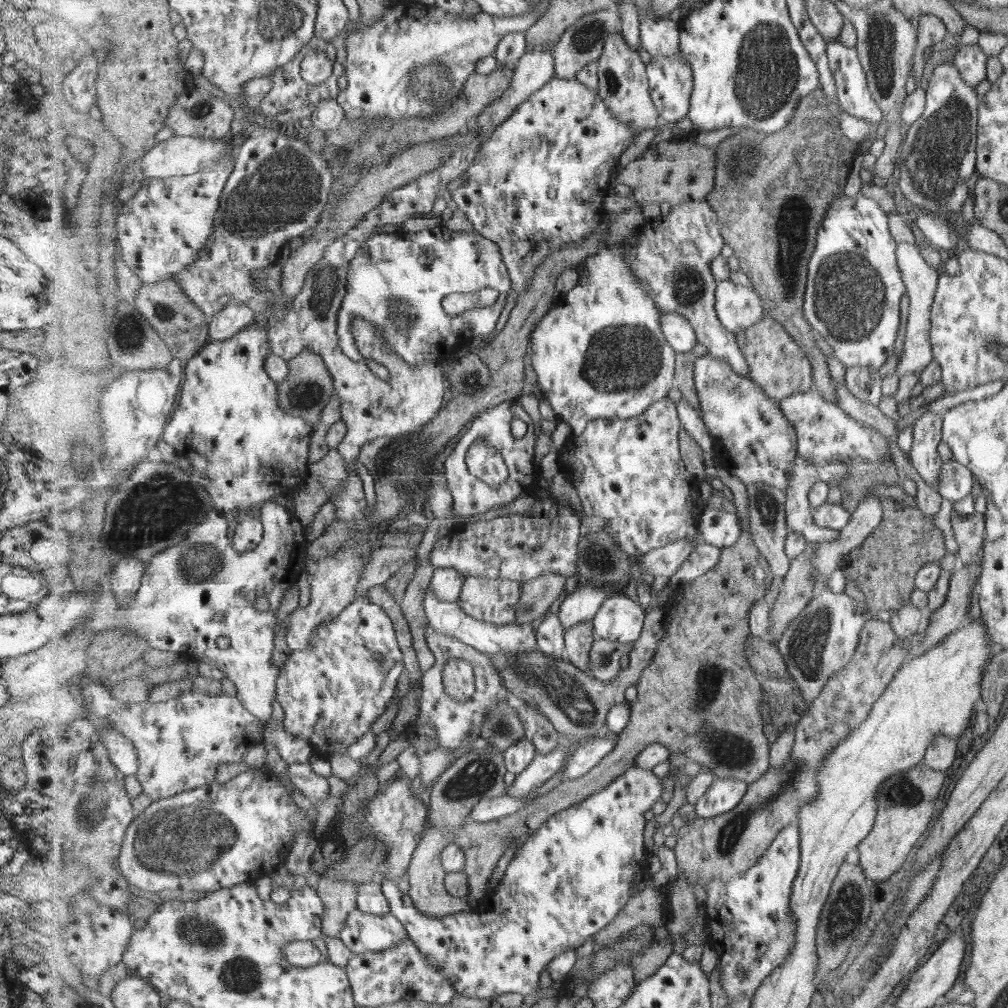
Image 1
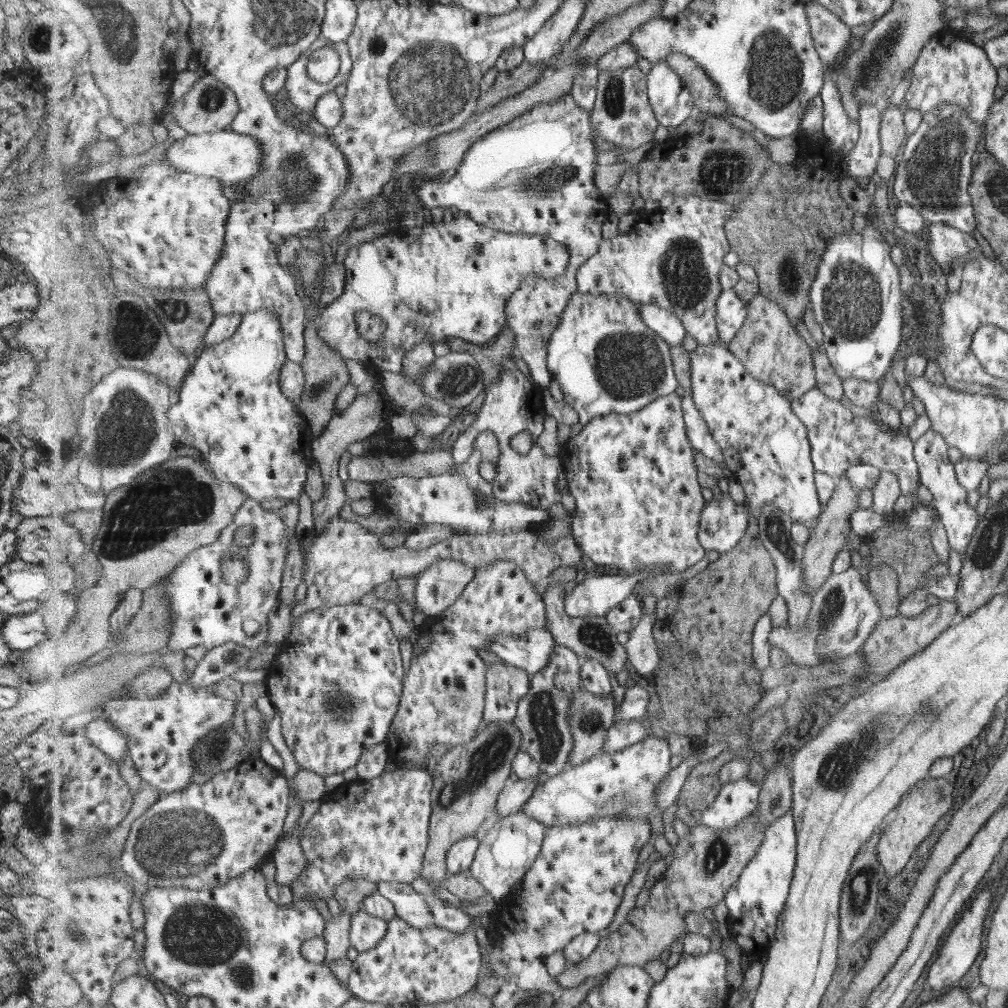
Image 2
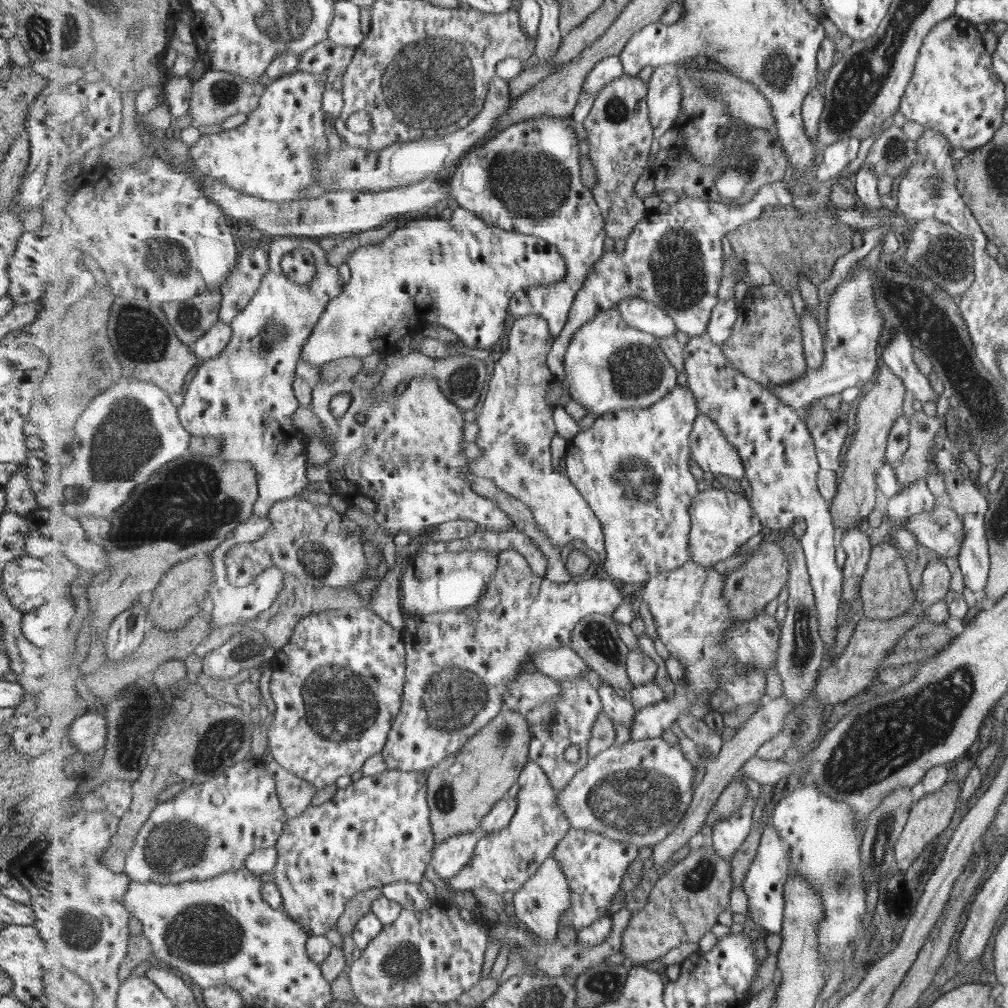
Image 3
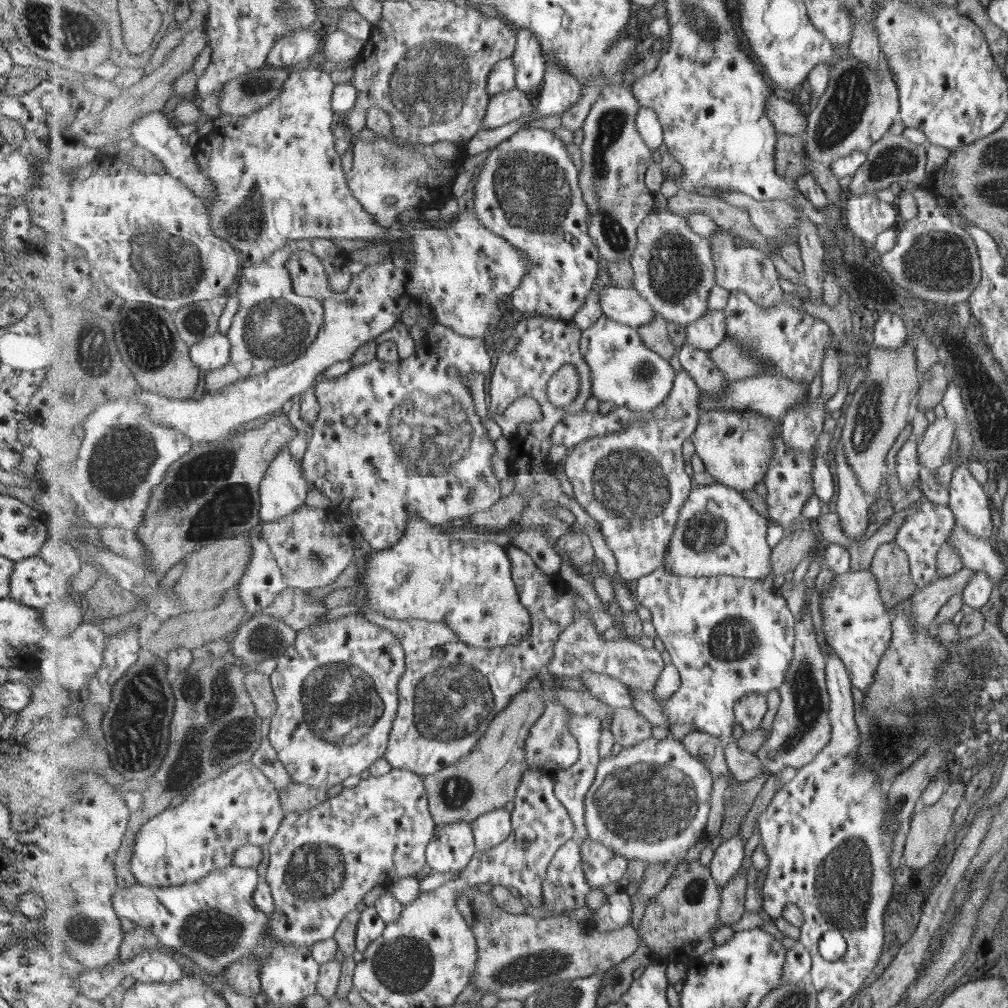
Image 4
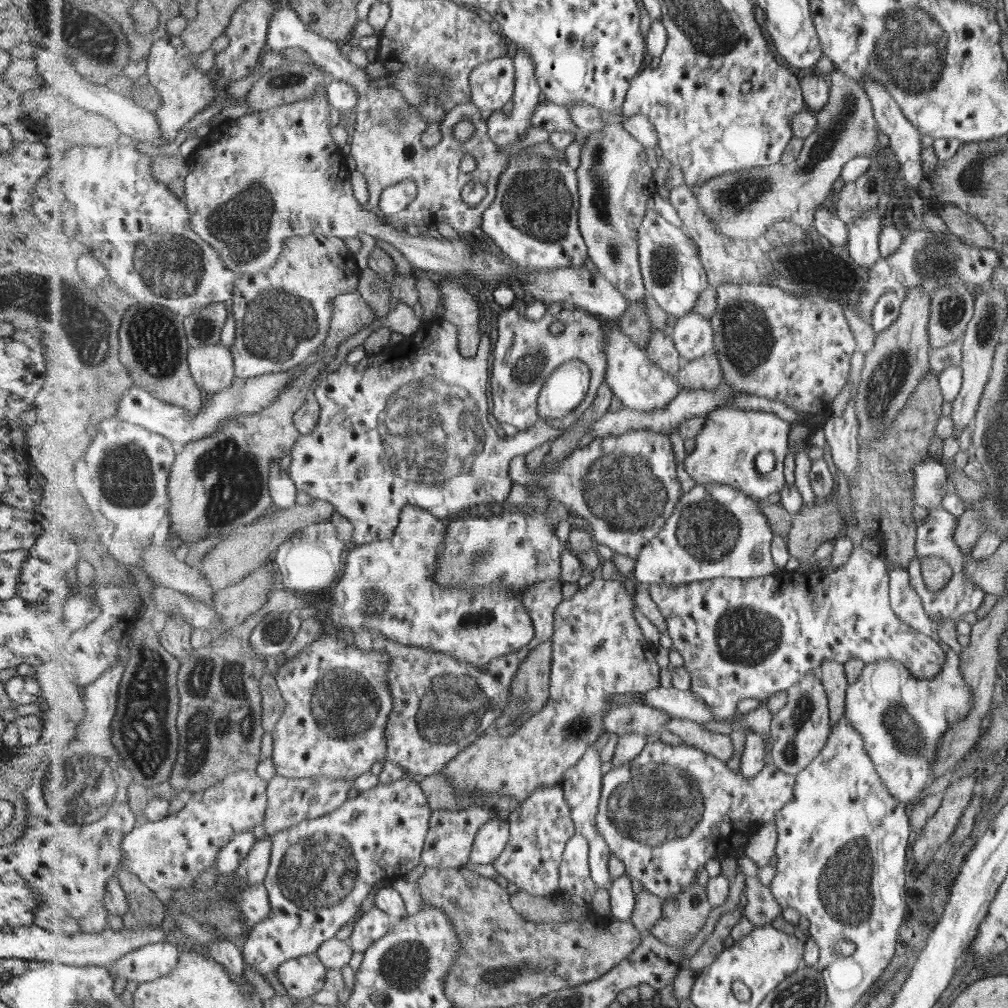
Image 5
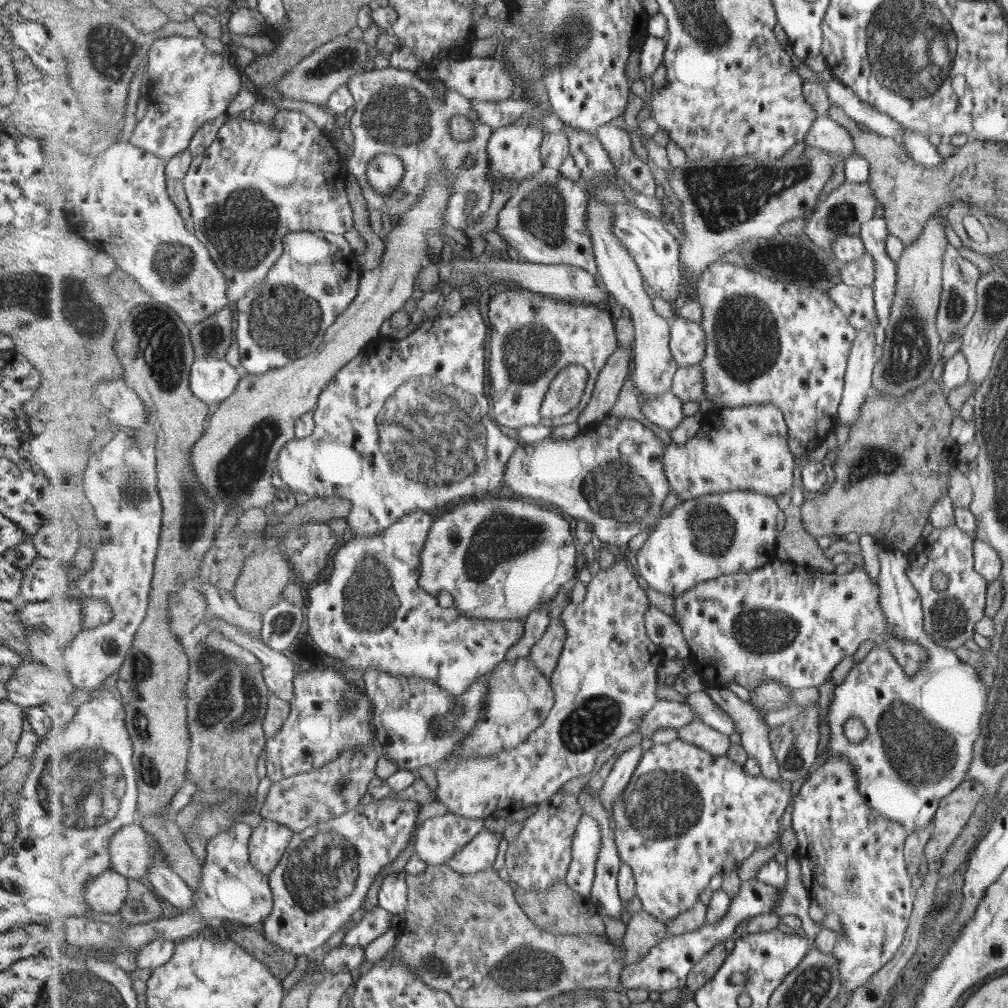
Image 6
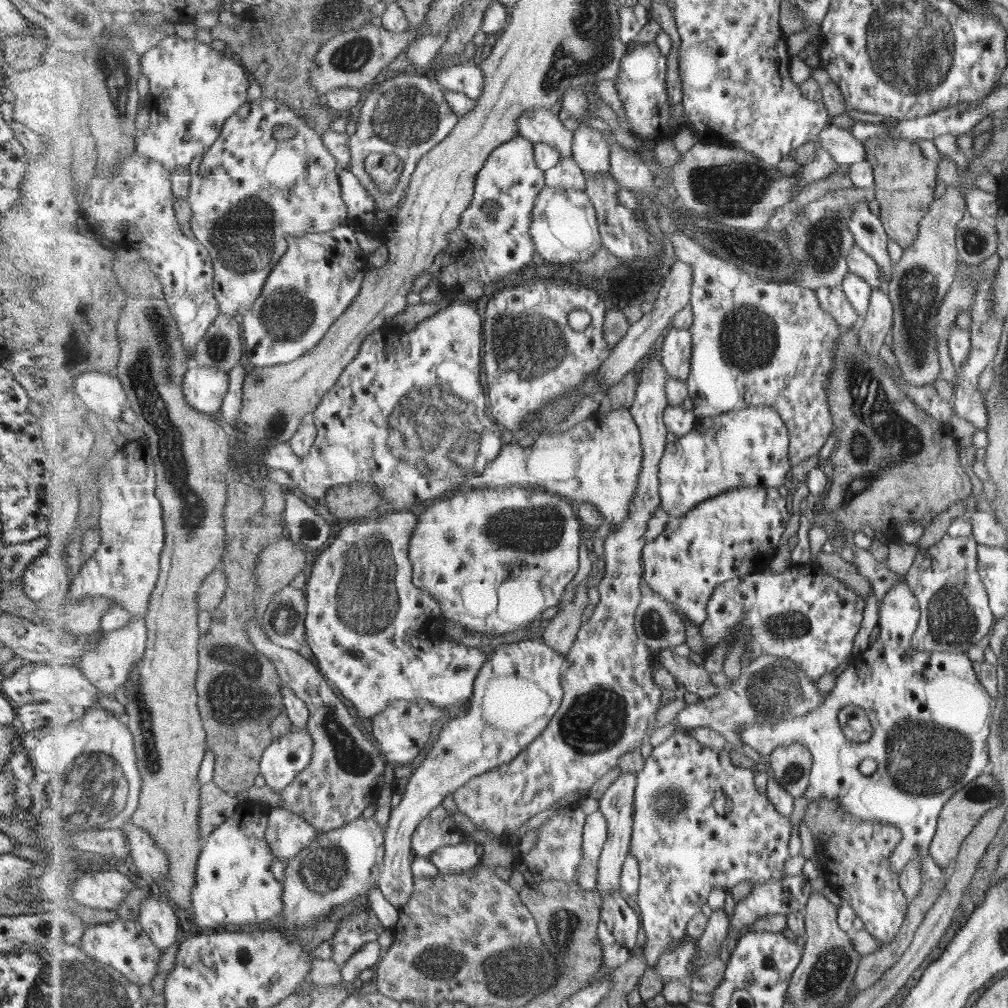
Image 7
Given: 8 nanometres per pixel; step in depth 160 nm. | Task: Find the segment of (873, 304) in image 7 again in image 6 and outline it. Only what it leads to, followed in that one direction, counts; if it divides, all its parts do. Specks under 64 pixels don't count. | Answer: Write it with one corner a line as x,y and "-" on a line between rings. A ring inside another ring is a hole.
871,329
859,330
850,353
846,387
838,412
841,422
852,425
859,418
863,403
872,390
873,372
877,364
875,346
877,346
875,332

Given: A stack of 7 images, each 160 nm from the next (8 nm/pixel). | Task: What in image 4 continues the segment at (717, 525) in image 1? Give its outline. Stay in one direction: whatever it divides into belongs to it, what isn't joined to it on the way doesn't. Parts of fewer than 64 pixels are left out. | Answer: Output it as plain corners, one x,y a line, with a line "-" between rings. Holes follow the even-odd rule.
723,483
697,485
682,506
678,526
663,567
674,576
743,576
770,581
773,576
772,549
767,544
768,518
748,501
742,491

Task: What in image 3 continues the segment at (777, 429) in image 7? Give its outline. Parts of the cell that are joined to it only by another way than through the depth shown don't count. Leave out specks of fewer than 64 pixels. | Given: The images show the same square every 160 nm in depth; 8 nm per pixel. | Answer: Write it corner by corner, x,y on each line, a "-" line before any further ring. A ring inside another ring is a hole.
700,413
694,422
694,430
690,437
693,459
704,471
725,474
733,479
746,477
746,468
723,429
706,414

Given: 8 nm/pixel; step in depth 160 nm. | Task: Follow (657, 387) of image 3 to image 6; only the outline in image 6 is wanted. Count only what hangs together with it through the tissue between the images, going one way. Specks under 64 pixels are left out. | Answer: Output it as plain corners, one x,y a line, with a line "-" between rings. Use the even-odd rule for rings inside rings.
672,390
655,398
640,396
640,400
646,418
665,430
675,430
685,418
684,402

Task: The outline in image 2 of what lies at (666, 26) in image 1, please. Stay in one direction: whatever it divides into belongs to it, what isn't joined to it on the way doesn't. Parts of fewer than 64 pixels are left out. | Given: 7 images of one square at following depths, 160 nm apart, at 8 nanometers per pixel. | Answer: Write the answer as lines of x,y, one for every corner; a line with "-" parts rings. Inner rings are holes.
672,52
668,54
665,62
684,78
699,110
704,113
726,114
729,117
729,104
720,95
721,89
697,61
682,52

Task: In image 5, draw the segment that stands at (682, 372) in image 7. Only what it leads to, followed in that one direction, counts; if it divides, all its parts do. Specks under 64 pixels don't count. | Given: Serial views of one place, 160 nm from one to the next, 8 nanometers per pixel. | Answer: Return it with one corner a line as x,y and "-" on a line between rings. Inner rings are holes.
694,311
677,320
671,334
677,351
683,356
683,361
694,362
714,351
713,322

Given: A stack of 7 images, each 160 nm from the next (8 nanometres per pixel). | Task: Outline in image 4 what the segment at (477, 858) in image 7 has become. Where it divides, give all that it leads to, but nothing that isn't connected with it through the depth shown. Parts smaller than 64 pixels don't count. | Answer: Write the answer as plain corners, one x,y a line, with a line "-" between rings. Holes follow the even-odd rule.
505,808
479,816
471,824
477,850
485,852
505,843
513,832
512,824
512,812

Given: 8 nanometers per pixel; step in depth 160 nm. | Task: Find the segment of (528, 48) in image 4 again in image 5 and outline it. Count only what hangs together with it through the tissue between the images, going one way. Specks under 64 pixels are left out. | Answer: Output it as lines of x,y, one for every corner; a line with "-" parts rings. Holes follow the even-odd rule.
519,48
512,53
514,57
514,65
516,66
516,91
513,95
513,110
509,116
503,114
490,114
487,115
489,134
493,142
498,147
513,146
517,144
527,130
532,127
533,113
537,111
540,101
544,100
542,88
540,87
538,78
536,77
536,70
534,60
531,60
529,53
524,48

